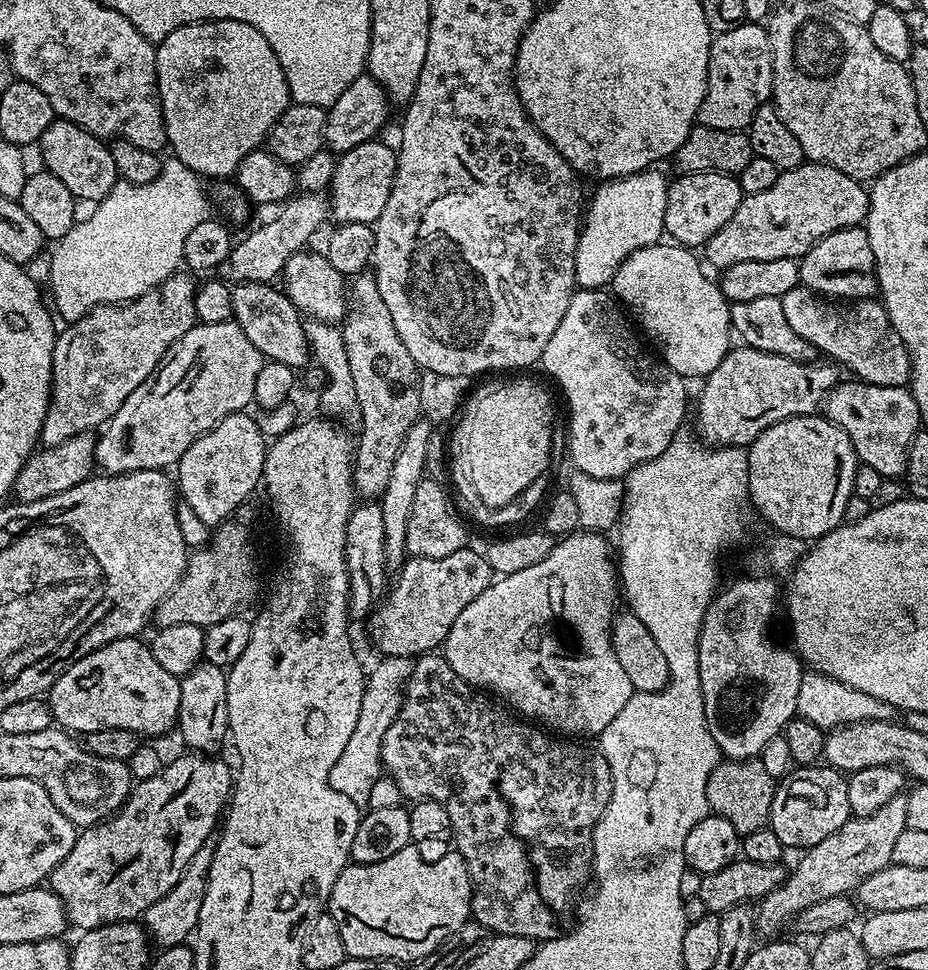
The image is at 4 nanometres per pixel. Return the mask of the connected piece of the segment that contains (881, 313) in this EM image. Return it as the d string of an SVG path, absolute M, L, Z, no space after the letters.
M799 287L790 290L780 297L782 302L782 314L786 322L790 322L790 330L798 334L798 338L806 338L810 346L814 346L817 353L824 352L829 361L835 362L841 369L852 371L855 379L874 386L894 386L895 388L905 387L912 379L912 363L910 354L902 342L902 338L894 330L884 305L879 299L854 300L851 302L833 302L819 294L813 294L809 288Z

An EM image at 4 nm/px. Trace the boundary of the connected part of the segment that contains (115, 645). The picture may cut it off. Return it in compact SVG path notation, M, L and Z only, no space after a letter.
M140 638L112 641L65 668L48 689L46 703L53 721L72 734L117 728L134 732L141 738L152 738L148 736L160 736L171 728L173 731L180 705L180 680L174 674L166 674L166 670L154 662L151 647Z

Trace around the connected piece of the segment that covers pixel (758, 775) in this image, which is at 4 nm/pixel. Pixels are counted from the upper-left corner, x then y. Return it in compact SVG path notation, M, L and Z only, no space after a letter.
M753 758L751 760L721 759L706 782L706 798L708 799L709 809L711 809L715 815L726 818L726 822L730 822L730 826L734 826L734 830L738 830L738 834L742 838L754 830L768 827L770 806L774 802L774 794L776 793L778 780L777 777L772 777L771 770L768 769L762 761L763 759L760 758Z

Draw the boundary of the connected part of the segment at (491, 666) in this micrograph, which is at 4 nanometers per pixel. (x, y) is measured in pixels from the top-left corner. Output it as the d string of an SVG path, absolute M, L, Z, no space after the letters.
M577 530L571 536L557 539L553 543L550 554L546 554L542 562L534 562L534 566L526 566L526 570L518 570L509 576L493 579L492 585L482 590L482 594L478 594L478 598L474 598L474 602L470 602L470 606L466 606L462 614L458 614L454 626L450 626L450 634L444 639L442 655L446 658L446 662L450 662L454 674L458 674L458 678L471 684L473 689L487 690L493 697L501 696L501 698L496 698L503 701L513 713L537 725L547 726L568 738L599 737L600 732L606 730L610 722L614 722L614 718L622 711L622 706L630 702L634 691L630 677L622 671L622 665L618 662L618 654L614 654L612 645L612 621L617 611L616 600L618 604L618 564L614 559L613 545L612 548L608 545L608 539L607 535L599 532Z

